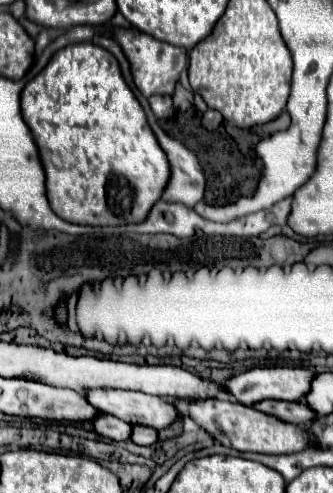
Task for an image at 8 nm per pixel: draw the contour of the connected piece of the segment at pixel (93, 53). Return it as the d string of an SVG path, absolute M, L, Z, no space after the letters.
M82 42L82 44L70 44L62 50L58 50L52 60L48 62L48 66L26 84L24 92L22 92L22 114L26 124L30 126L38 150L40 150L40 158L46 170L46 190L48 190L48 200L52 210L66 222L72 224L84 224L84 226L126 226L126 224L140 224L146 220L148 212L152 210L152 206L160 200L164 186L168 184L168 174L172 172L168 166L168 158L164 154L164 150L160 150L160 144L156 142L156 136L152 132L152 128L148 126L146 114L140 106L140 102L136 100L136 96L132 94L132 90L126 86L122 74L120 74L120 66L118 60L104 48L90 44L90 42Z

